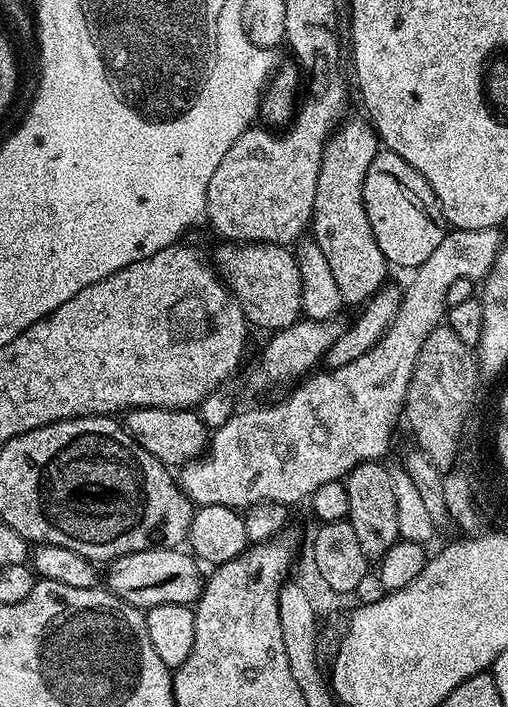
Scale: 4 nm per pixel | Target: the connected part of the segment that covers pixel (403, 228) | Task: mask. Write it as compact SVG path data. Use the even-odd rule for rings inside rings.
M387 150L377 152L374 162L370 162L370 170L366 170L362 198L366 218L370 218L374 230L374 242L378 242L378 250L382 250L393 269L415 270L434 254L438 242L442 242L446 221L434 190L430 190L426 178L422 178L410 162L398 158L398 154Z

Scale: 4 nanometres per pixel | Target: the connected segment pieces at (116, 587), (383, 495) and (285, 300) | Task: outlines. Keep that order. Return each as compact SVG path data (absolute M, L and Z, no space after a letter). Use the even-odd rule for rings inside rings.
M147 548L134 554L119 556L107 565L106 587L118 598L136 608L147 610L167 604L195 605L204 589L205 573L200 573L201 565L191 551L174 548Z
M367 460L365 464L359 464L352 472L344 477L346 486L346 498L350 498L350 510L348 521L354 526L354 534L358 537L358 543L362 554L366 554L369 562L379 562L401 539L400 532L400 500L396 497L396 484L392 476L383 468L383 463Z
M224 242L216 252L215 267L237 302L242 306L249 325L268 328L269 333L280 332L295 324L302 316L302 277L299 273L295 251L282 244L267 242Z

